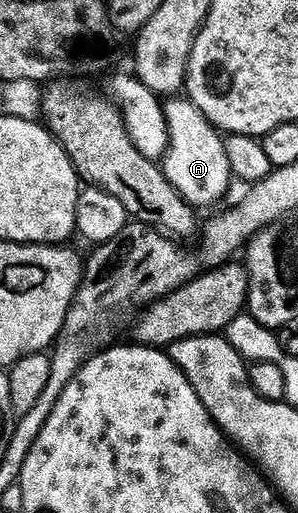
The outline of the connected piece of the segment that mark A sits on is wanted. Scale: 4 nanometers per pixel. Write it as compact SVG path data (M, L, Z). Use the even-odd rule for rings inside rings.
M188 99L167 100L164 108L170 128L170 149L164 158L164 172L172 187L191 207L214 205L221 197L223 200L230 192L232 180L223 134Z

